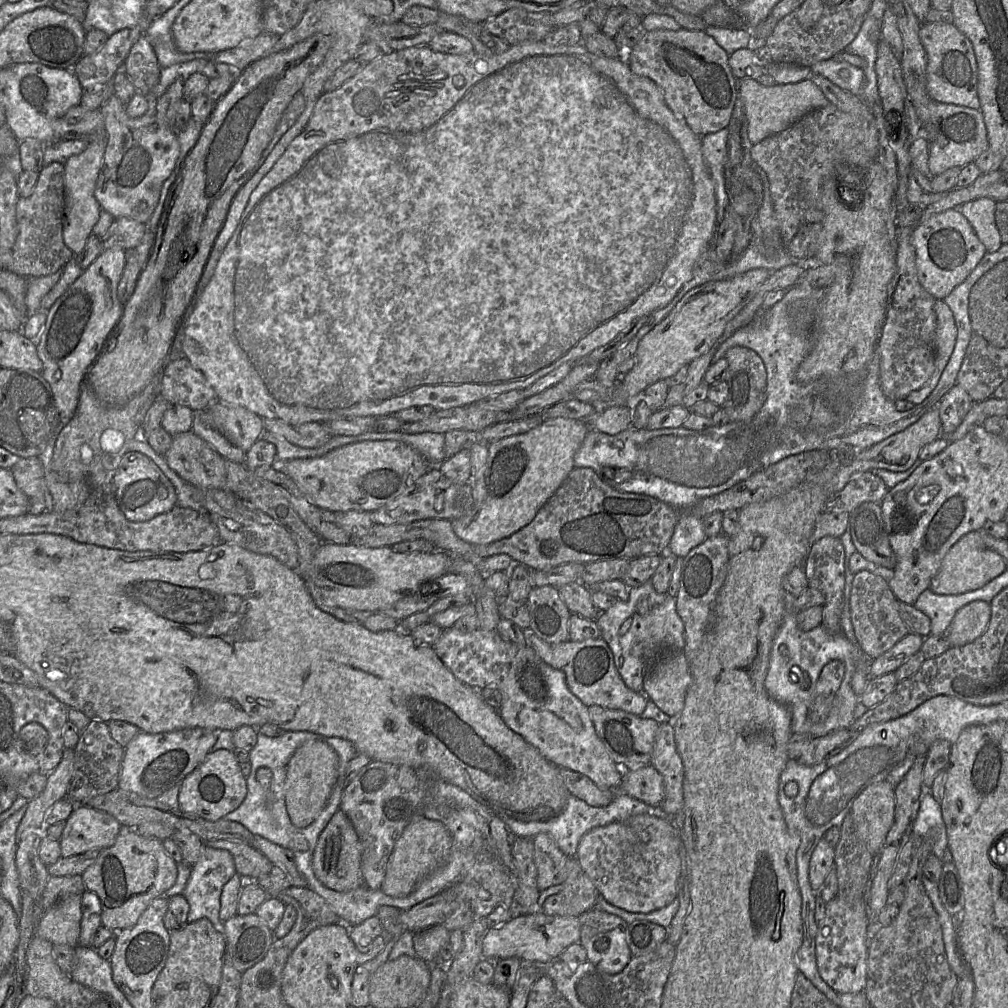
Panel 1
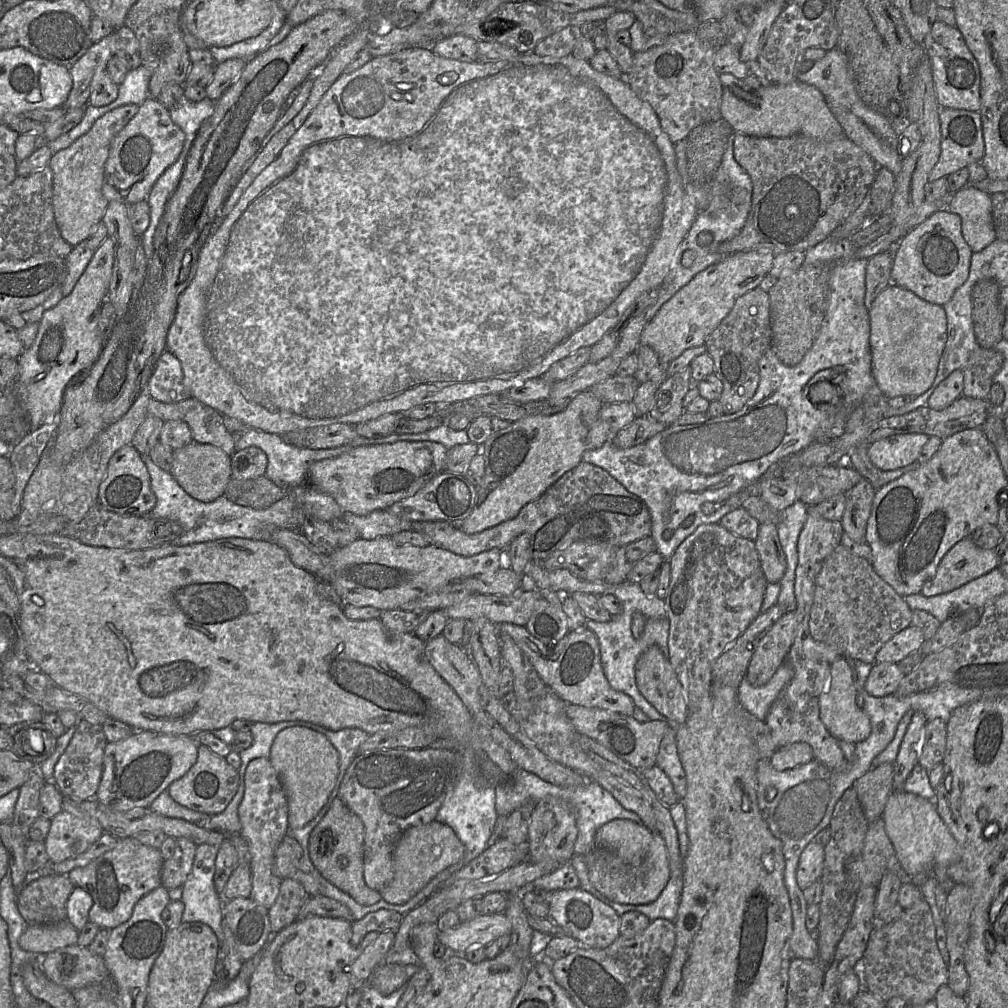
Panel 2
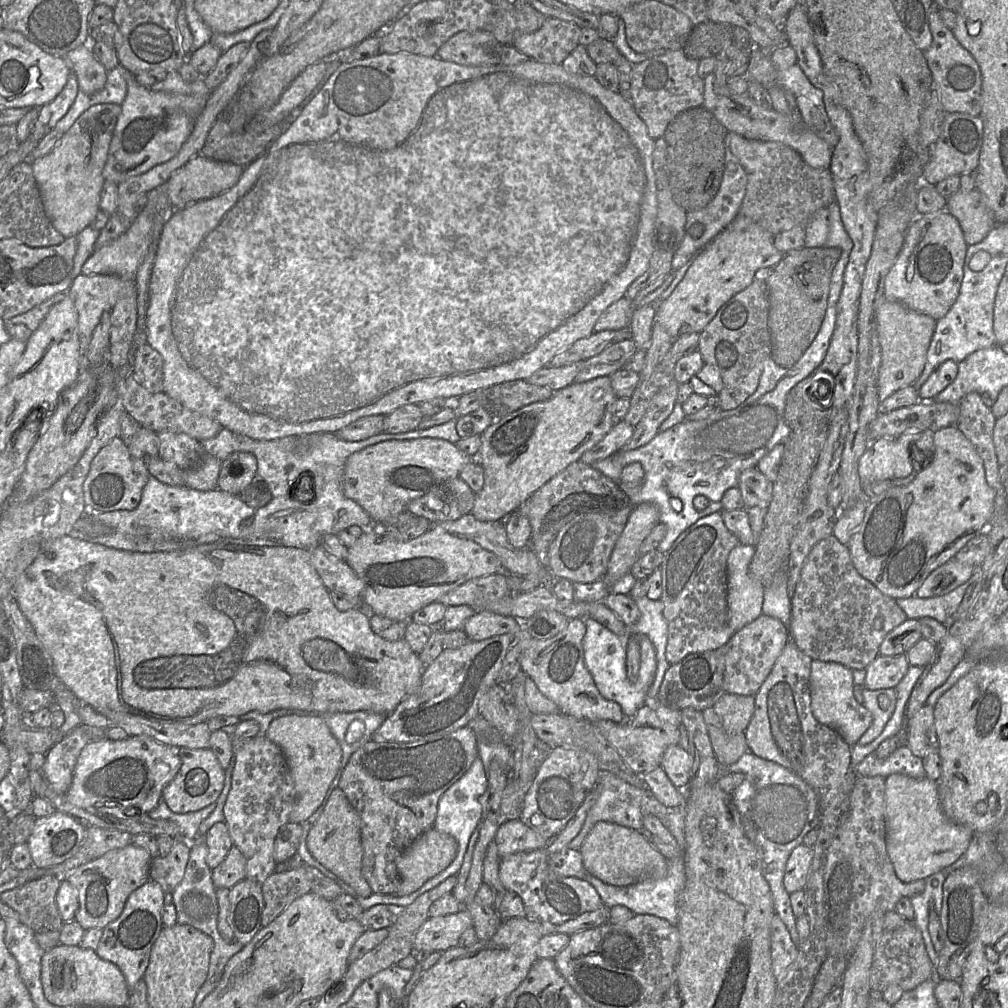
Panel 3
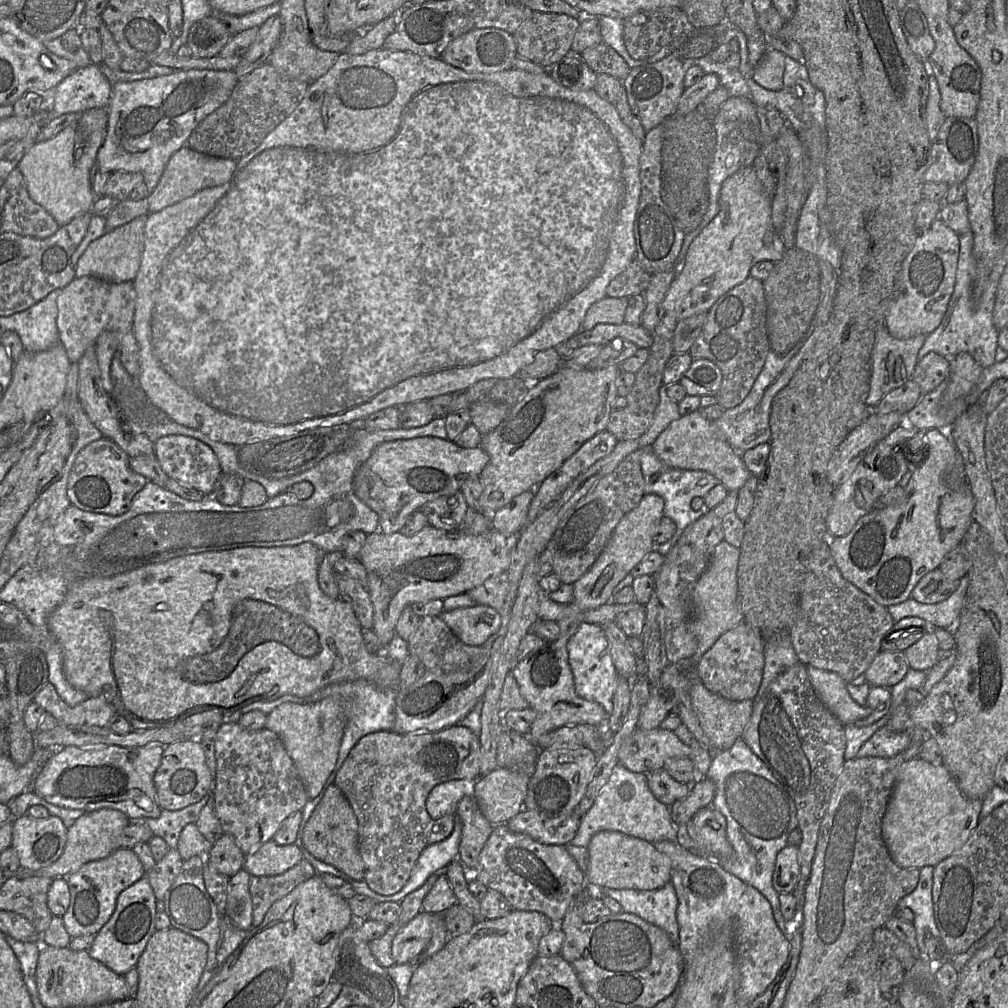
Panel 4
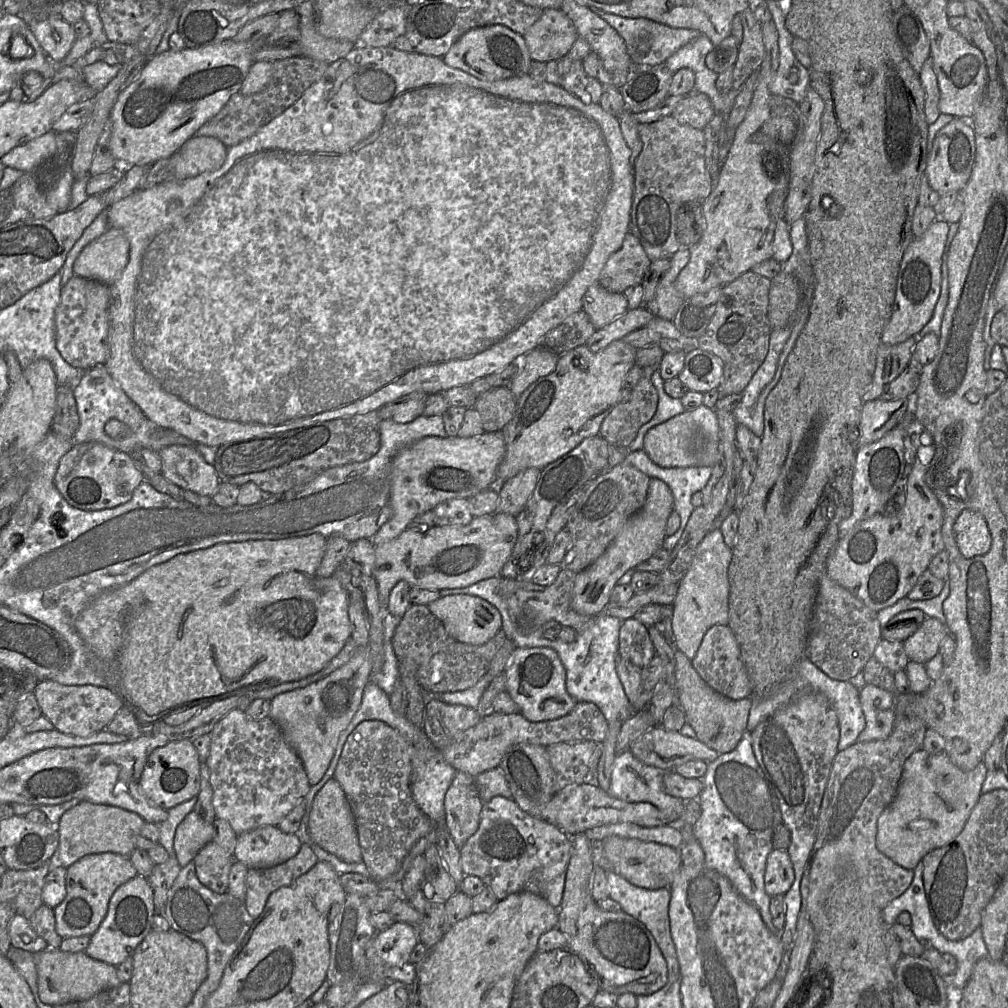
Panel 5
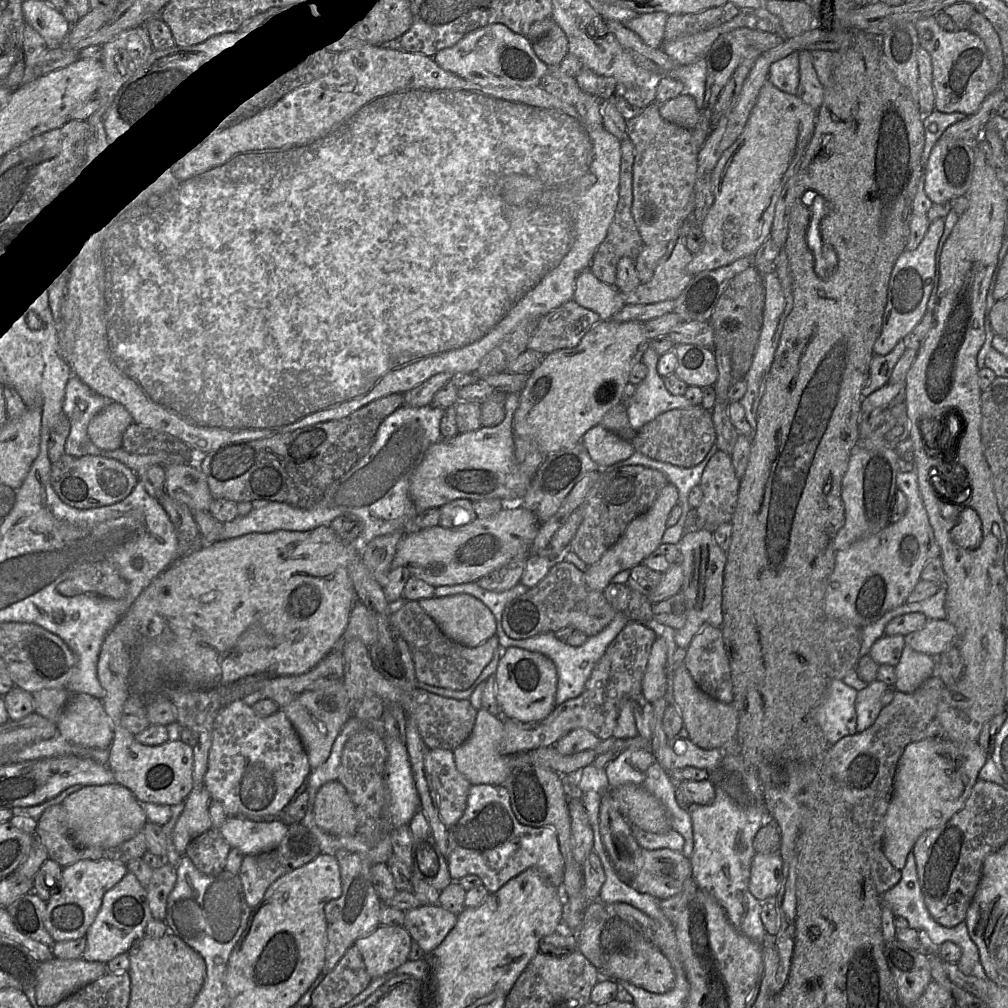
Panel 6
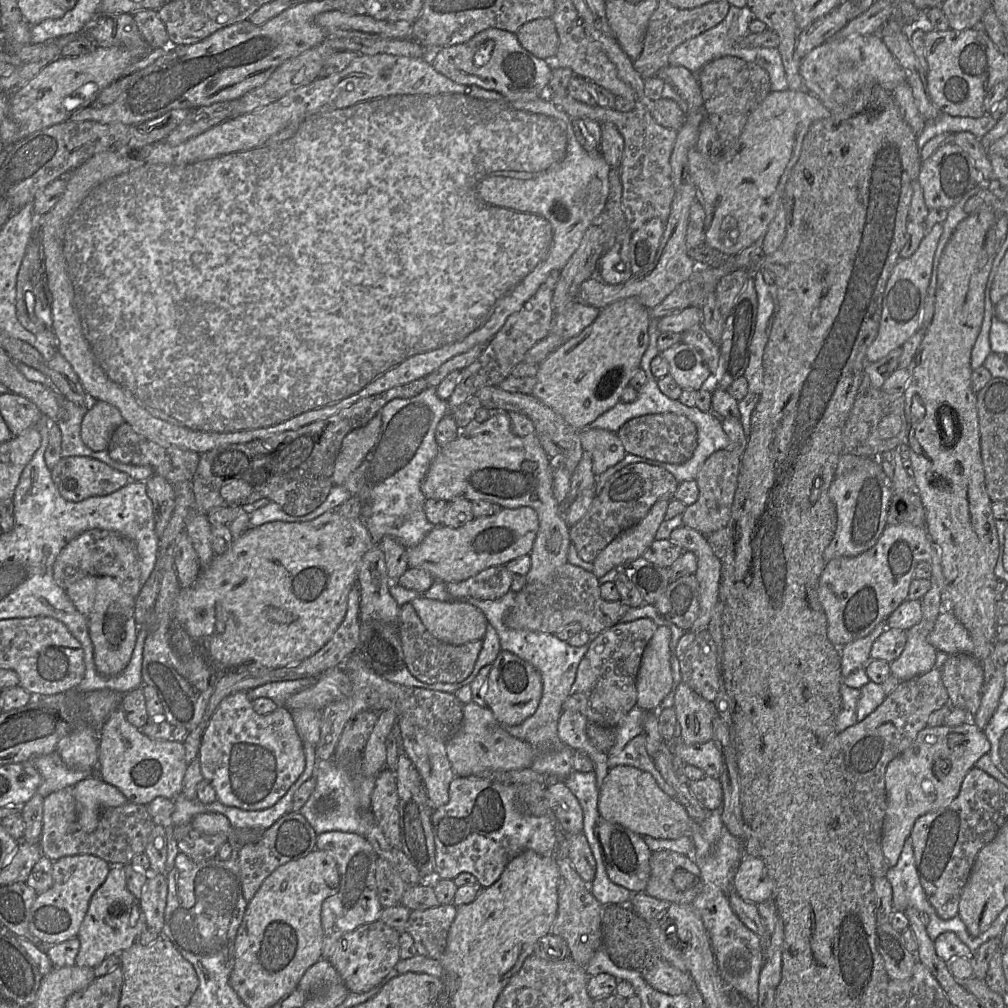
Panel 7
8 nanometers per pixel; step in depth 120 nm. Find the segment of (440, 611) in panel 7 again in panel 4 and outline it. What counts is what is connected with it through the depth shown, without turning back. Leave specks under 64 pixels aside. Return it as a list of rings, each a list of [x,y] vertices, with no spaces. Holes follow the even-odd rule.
[[[477,604],[471,607],[444,611],[439,617],[464,644],[482,645],[491,635],[497,633],[502,616],[494,608]]]

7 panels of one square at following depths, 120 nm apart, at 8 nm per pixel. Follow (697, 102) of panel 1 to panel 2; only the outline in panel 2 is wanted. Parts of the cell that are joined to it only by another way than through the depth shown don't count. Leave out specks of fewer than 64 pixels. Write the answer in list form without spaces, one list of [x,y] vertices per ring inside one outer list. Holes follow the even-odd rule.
[[[694,30],[668,35],[665,41],[642,52],[633,54],[633,65],[624,76],[639,98],[648,102],[659,117],[662,129],[673,143],[684,140],[697,126],[721,119],[722,85],[719,73],[714,68],[715,50],[702,42]]]

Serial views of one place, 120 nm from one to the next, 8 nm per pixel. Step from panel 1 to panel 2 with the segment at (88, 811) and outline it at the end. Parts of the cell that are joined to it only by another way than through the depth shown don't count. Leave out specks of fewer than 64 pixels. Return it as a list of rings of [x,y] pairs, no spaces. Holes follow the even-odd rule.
[[[61,811],[51,819],[50,829],[44,840],[50,864],[80,855],[103,833],[104,830],[95,819]]]

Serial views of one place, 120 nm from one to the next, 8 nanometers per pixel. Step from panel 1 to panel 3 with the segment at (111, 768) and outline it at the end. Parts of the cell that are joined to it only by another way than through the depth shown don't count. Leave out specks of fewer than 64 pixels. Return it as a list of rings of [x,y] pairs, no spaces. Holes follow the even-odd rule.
[[[79,725],[45,754],[45,762],[42,767],[43,775],[55,792],[66,795],[72,783],[77,759],[89,742],[88,736]]]

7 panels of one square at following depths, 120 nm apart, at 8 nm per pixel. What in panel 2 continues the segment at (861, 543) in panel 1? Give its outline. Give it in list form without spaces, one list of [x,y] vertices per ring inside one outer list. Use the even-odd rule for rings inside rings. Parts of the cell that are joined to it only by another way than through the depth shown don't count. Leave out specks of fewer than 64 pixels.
[[[865,478],[844,495],[843,531],[856,543],[866,543],[865,535],[876,490]]]

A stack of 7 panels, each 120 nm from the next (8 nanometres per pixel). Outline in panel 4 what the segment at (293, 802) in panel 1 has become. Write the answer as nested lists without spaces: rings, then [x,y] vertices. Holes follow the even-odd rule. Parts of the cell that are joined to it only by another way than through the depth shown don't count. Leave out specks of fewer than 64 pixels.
[[[333,696],[307,704],[284,702],[267,715],[265,727],[275,732],[281,739],[304,784],[308,800],[320,794],[337,764],[341,738],[347,721],[348,703]]]

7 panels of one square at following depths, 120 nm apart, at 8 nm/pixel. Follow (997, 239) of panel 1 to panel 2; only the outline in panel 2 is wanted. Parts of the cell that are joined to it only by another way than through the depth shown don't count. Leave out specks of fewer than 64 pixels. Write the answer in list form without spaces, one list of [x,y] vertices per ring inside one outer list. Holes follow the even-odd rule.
[[[966,185],[952,194],[948,210],[961,217],[963,238],[973,252],[997,239],[990,194]]]

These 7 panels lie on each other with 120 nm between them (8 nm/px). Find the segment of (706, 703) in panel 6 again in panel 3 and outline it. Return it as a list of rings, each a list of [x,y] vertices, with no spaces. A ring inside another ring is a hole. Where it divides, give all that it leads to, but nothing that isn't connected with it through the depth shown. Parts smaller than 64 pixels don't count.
[[[724,693],[712,707],[729,733],[745,733],[754,711],[753,696]]]

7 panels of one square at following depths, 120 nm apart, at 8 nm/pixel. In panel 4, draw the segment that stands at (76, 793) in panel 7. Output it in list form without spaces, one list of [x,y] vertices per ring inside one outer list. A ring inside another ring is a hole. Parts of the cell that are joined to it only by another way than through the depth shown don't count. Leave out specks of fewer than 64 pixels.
[[[103,808],[85,812],[67,830],[67,840],[62,855],[51,865],[36,871],[19,869],[11,876],[41,876],[54,879],[56,877],[67,878],[81,866],[109,856],[119,849],[119,837],[130,823],[130,819],[121,811],[111,808]]]

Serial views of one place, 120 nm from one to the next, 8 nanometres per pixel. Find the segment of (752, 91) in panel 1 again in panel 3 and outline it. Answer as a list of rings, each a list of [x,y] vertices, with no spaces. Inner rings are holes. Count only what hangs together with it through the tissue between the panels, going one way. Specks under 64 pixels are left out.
[[[710,73],[704,78],[703,108],[710,111],[728,132],[735,132],[747,139],[780,142],[795,149],[812,168],[829,168],[833,148],[814,132],[794,126],[791,119],[775,109],[757,104],[748,93],[735,94],[728,88],[728,77],[722,73]]]

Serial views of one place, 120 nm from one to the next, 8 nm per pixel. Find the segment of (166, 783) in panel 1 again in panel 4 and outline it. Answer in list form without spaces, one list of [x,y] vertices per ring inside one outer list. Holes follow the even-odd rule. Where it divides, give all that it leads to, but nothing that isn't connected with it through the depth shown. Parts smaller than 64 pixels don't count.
[[[153,743],[138,747],[97,745],[59,748],[49,757],[36,776],[32,783],[32,792],[63,808],[82,809],[85,812],[111,808],[123,812],[130,820],[158,818],[161,815],[161,807],[157,802],[154,775],[160,766],[165,746],[162,743]]]

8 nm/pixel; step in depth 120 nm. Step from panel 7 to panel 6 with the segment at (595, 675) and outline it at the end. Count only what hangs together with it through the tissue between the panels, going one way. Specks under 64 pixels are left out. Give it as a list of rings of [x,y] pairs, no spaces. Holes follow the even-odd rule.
[[[628,621],[612,640],[604,655],[594,666],[585,689],[577,698],[560,705],[544,719],[523,723],[502,717],[504,739],[500,747],[503,755],[515,755],[541,747],[554,746],[561,738],[576,729],[586,729],[601,741],[612,737],[621,703],[642,693],[642,679],[647,666],[656,633],[637,621]]]

